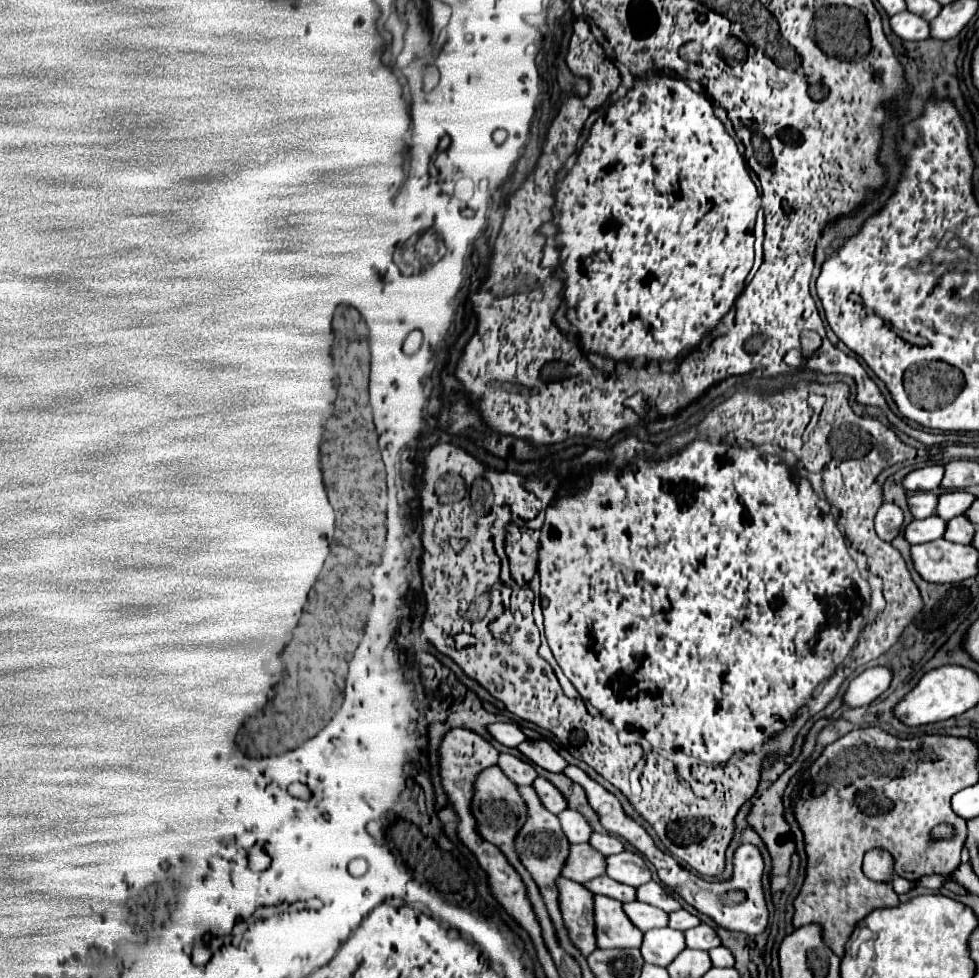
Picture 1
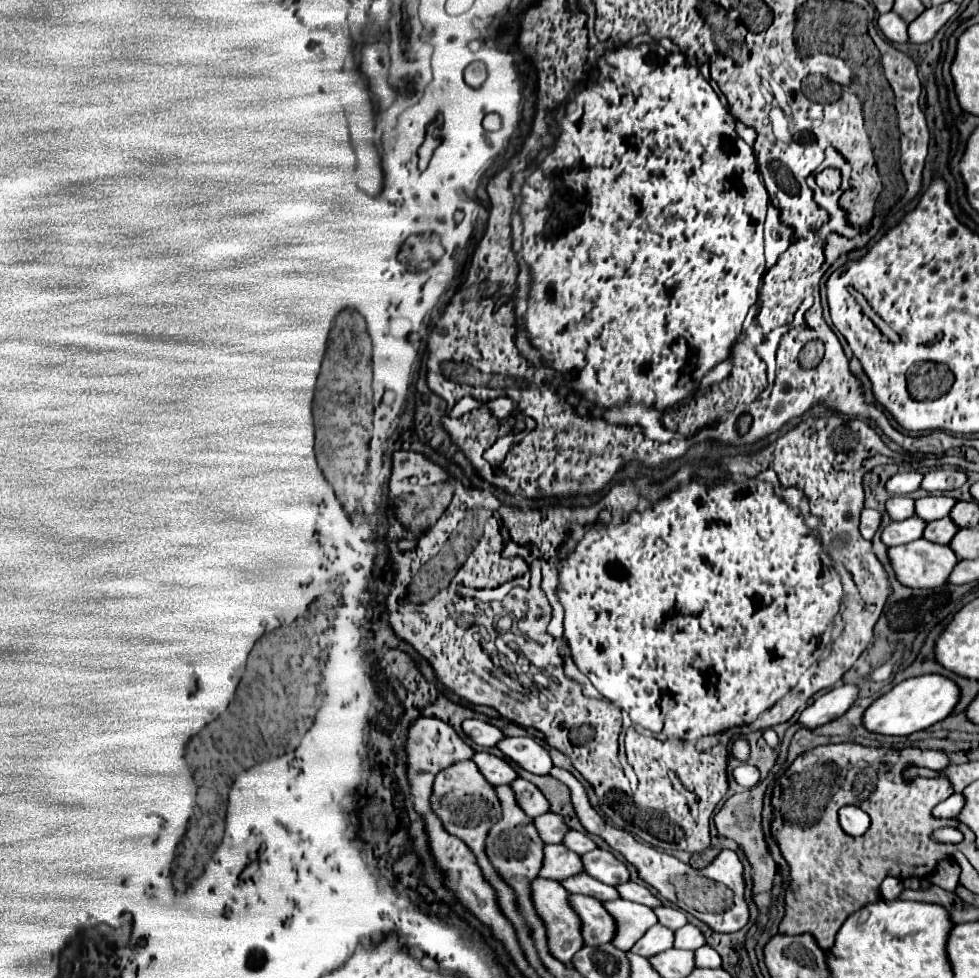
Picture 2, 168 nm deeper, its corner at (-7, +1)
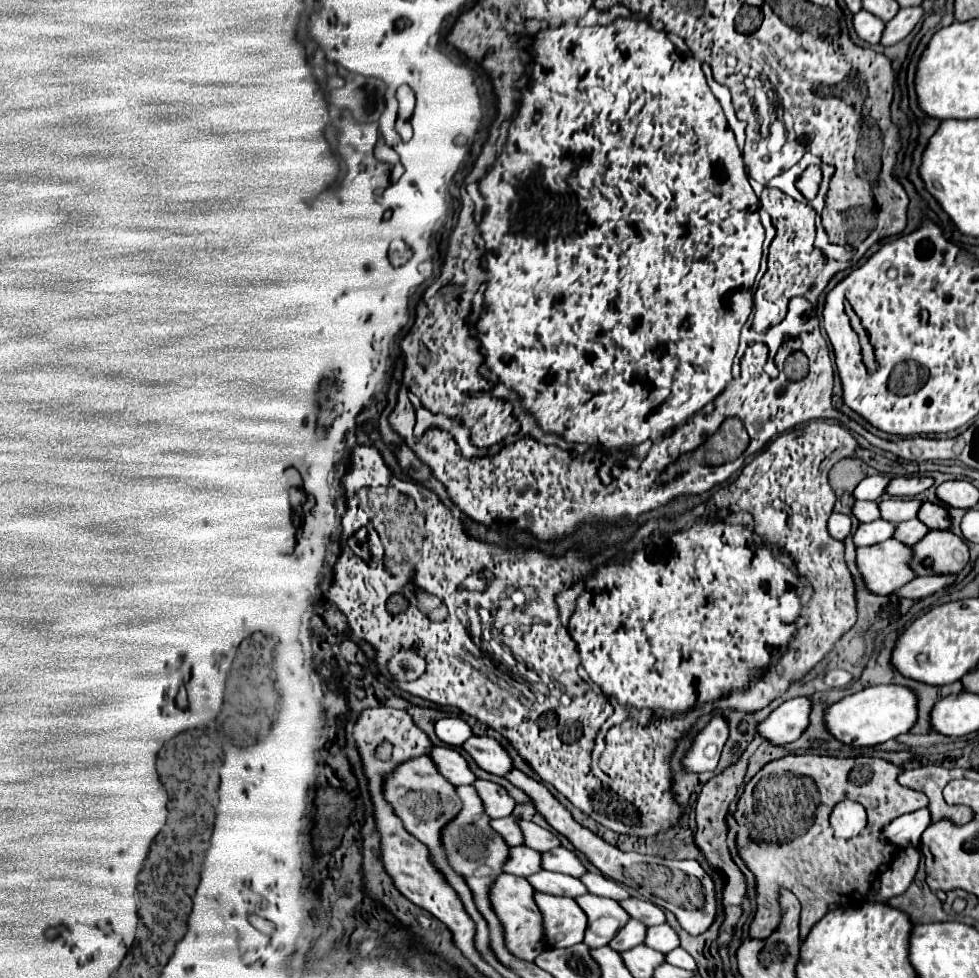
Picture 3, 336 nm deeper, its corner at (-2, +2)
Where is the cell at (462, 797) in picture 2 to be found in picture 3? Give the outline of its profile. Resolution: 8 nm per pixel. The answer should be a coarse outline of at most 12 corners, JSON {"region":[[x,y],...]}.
{"region":[[429,757],[397,765],[383,797],[417,841],[461,809]]}

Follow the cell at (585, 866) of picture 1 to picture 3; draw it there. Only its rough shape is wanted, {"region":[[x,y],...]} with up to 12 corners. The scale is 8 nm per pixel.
{"region":[[511,847],[503,873],[529,877],[541,871],[541,853]]}

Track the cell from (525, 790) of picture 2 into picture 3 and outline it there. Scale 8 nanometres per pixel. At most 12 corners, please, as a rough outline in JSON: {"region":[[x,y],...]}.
{"region":[[491,781],[473,787],[491,819],[511,815],[515,801]]}

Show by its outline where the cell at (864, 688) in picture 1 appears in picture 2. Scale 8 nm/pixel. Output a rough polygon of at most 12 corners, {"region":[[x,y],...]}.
{"region":[[858,684],[820,696],[802,712],[804,728],[818,728],[846,714],[860,698]]}

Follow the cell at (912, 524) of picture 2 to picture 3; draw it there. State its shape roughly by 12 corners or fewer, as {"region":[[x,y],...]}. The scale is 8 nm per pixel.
{"region":[[889,521],[861,523],[853,533],[855,547],[875,545],[893,537]]}

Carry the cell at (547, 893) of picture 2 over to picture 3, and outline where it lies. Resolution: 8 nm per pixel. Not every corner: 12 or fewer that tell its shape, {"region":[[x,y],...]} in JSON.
{"region":[[523,877],[491,883],[491,909],[507,951],[533,961],[545,947],[533,887]]}

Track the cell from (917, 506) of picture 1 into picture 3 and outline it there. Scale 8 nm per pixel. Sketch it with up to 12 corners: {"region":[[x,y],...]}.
{"region":[[855,501],[851,515],[863,523],[879,519],[877,501]]}

